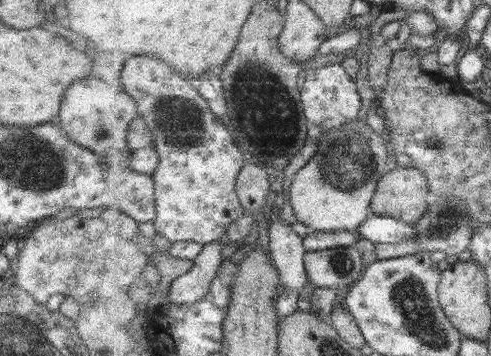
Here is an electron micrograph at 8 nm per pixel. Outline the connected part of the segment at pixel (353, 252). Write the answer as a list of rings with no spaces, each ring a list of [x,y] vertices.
[[[351,246],[307,252],[305,266],[312,284],[330,288],[353,285],[363,276],[367,263],[362,263],[362,253]]]

